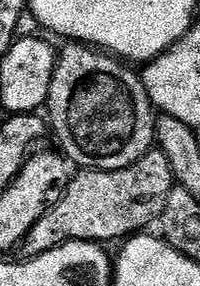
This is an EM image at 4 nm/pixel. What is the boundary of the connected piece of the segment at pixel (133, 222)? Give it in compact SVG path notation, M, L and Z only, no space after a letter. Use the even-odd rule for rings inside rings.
M152 147L148 150L147 154L143 158L137 159L131 166L127 166L121 170L99 170L99 169L86 169L80 168L78 172L71 178L71 182L67 184L67 189L61 195L61 199L57 199L57 203L53 207L49 207L49 211L45 211L45 215L41 215L41 219L37 219L37 223L33 223L33 227L25 235L23 244L21 246L21 253L24 258L30 259L37 255L45 255L45 251L53 251L57 247L61 247L65 243L70 241L94 241L96 243L108 243L107 241L116 241L116 243L122 242L124 239L132 236L139 235L144 232L143 229L146 225L154 226L158 222L161 211L165 211L165 203L169 199L169 191L174 189L175 176L173 171L169 167L169 159L165 159L165 155L158 147Z

